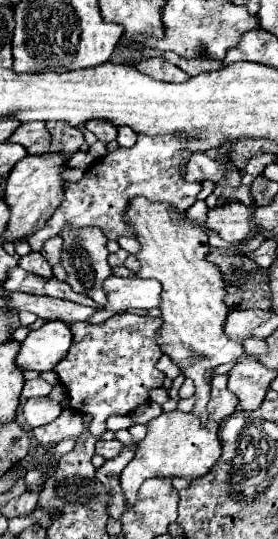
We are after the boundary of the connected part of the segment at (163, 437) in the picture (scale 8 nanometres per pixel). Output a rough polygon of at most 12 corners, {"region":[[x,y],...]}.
{"region":[[211,378],[209,418],[147,422],[121,474],[129,506],[145,478],[199,478],[221,456],[219,424],[239,398]]}

